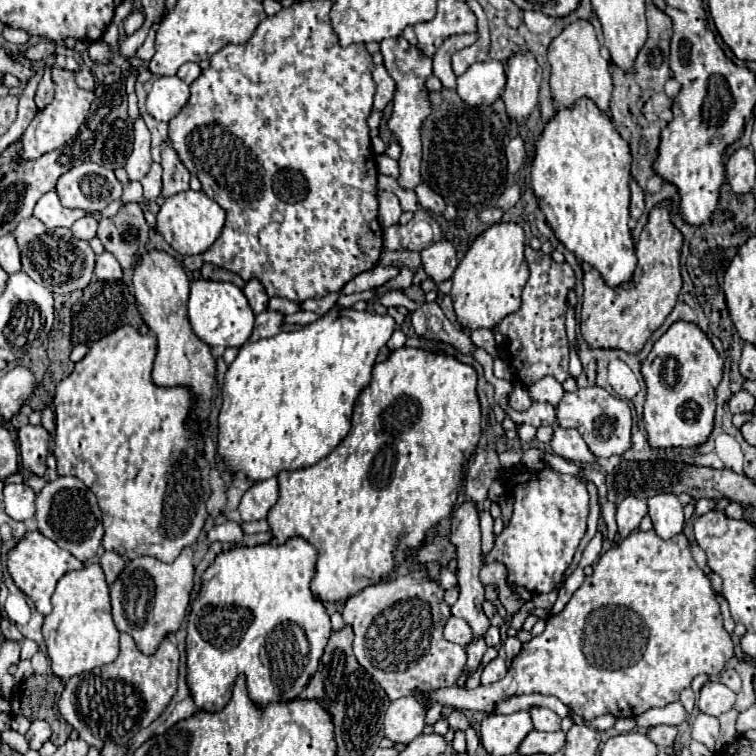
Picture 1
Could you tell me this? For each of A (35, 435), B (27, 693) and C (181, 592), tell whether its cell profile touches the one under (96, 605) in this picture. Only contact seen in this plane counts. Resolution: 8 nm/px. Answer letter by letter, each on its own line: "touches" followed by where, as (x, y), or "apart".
A: apart
B: touches (57, 676)
C: touches (111, 611)

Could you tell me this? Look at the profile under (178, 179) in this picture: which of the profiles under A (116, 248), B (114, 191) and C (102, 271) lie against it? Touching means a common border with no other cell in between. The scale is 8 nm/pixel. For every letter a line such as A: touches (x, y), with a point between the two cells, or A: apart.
A: apart
B: apart
C: apart

